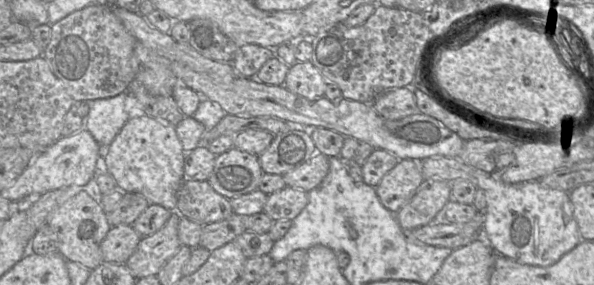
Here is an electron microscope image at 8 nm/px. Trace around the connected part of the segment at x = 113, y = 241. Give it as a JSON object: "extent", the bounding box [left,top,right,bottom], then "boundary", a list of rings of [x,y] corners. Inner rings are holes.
{"extent":[101,225,142,263],"boundary":[[[131,225],[111,227],[101,243],[104,262],[125,263],[137,248],[142,237]]]}

